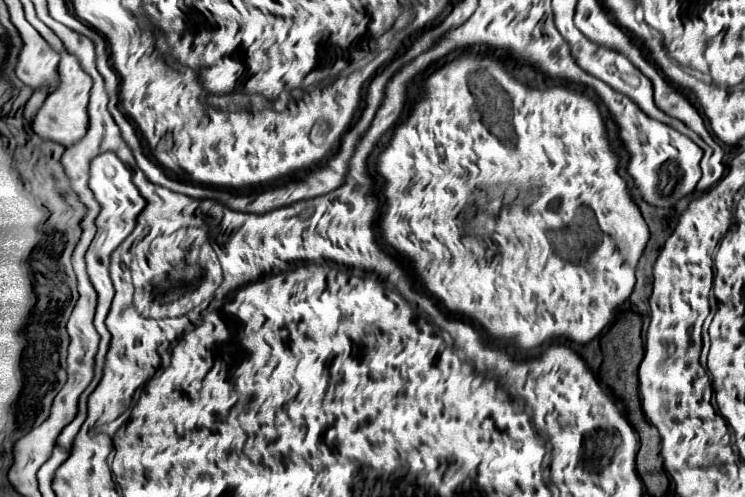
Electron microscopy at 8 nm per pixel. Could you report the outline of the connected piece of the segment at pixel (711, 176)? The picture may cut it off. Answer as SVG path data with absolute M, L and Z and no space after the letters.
M703 149L705 151L705 155L703 155L703 163L701 163L701 169L703 169L703 177L701 177L701 181L703 181L703 185L697 185L697 189L701 191L705 191L705 189L709 189L711 185L715 185L719 179L721 179L721 175L723 175L723 169L725 167L721 167L719 171L713 171L711 169L711 165L709 165L709 159L711 159L711 149Z

